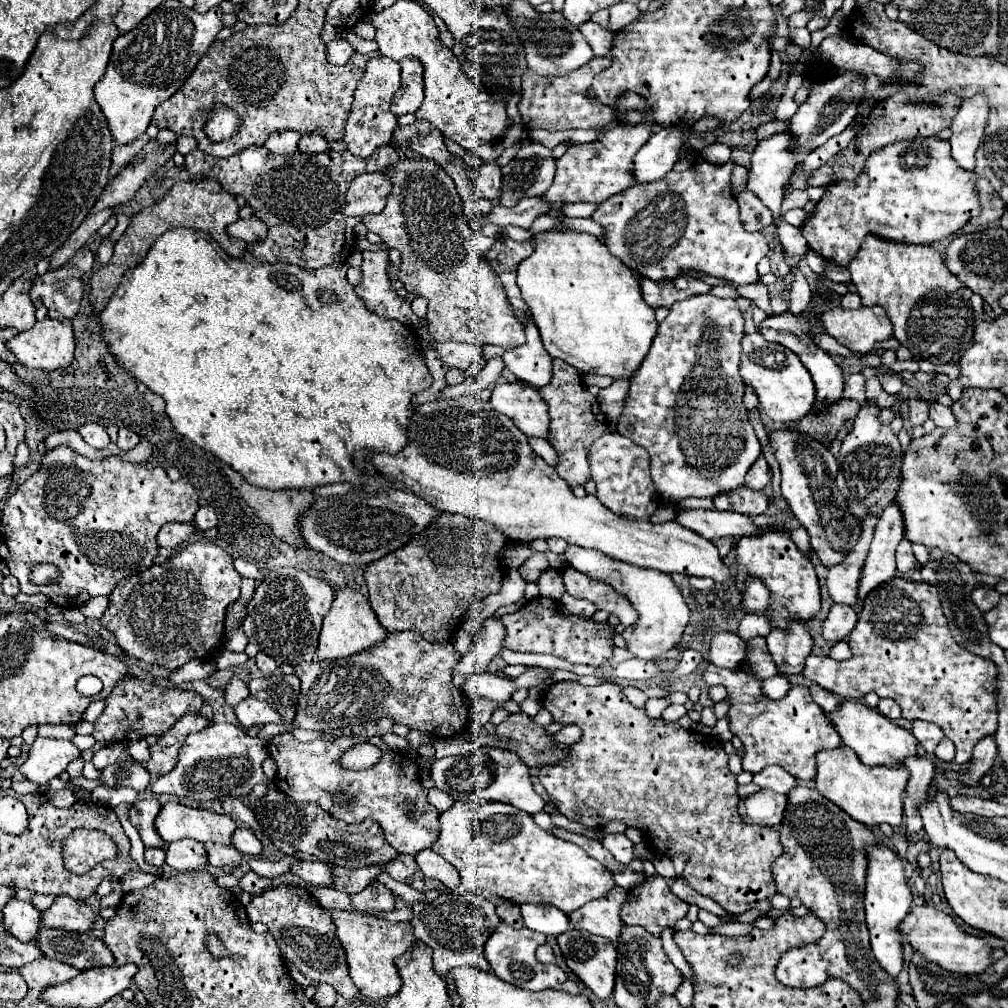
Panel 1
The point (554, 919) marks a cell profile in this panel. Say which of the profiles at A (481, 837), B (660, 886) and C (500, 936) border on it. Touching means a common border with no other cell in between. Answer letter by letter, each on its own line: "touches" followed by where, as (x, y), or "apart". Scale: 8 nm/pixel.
A: touches (547, 903)
B: apart
C: touches (535, 931)

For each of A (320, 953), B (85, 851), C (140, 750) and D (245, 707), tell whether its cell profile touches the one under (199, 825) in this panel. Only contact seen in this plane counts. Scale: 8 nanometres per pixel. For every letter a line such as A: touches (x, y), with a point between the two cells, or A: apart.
A: apart
B: apart
C: apart
D: apart

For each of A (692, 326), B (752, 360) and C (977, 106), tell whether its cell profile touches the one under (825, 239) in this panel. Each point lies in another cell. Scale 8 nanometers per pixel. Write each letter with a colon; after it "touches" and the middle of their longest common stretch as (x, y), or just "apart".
A: apart
B: apart
C: touches (955, 159)

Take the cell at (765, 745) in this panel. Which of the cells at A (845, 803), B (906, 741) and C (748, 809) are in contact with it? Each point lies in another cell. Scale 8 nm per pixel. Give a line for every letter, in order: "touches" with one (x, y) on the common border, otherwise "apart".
A: touches (820, 751)
B: touches (833, 727)
C: apart

